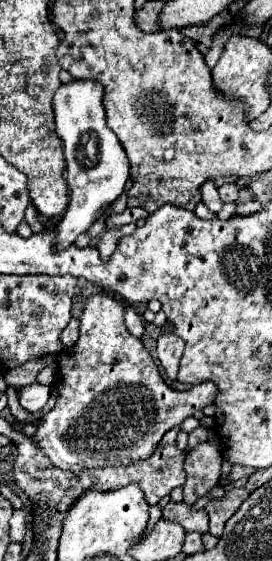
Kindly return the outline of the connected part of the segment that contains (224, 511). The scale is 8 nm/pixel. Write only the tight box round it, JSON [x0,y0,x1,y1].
[204,487,250,537]

